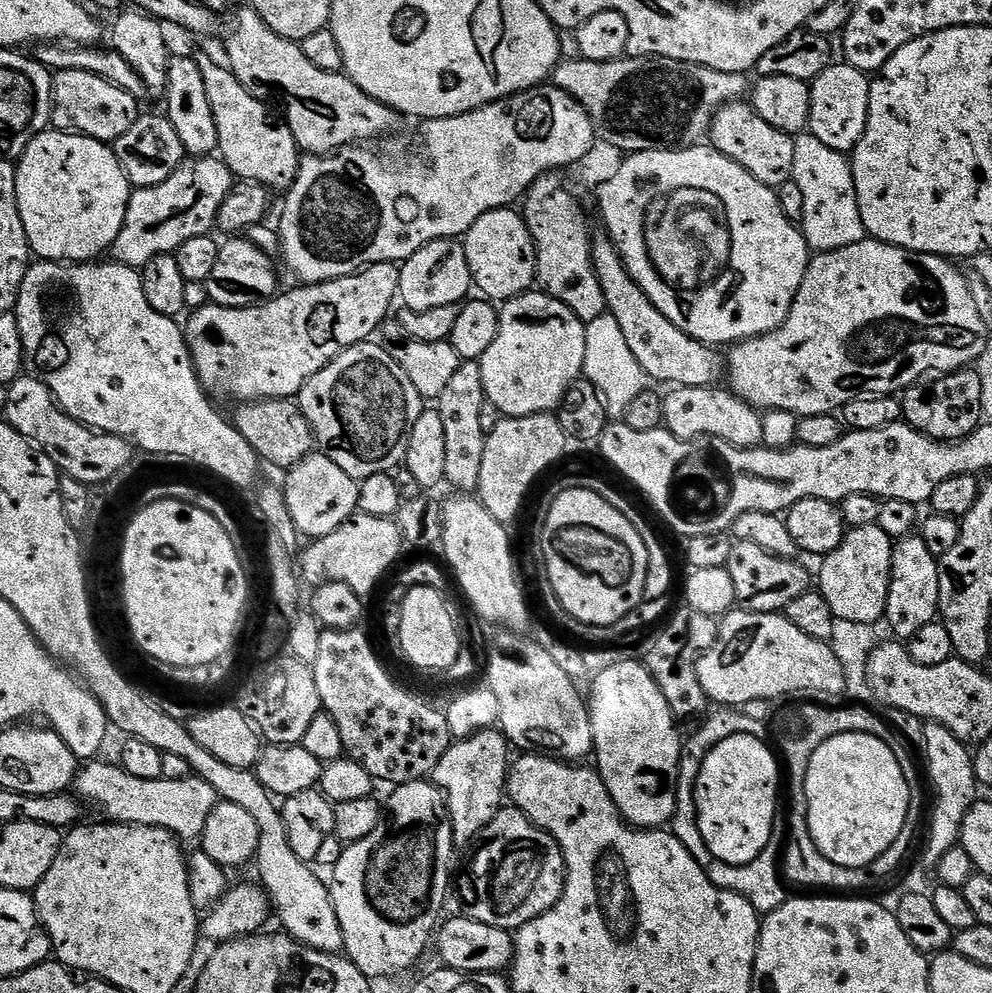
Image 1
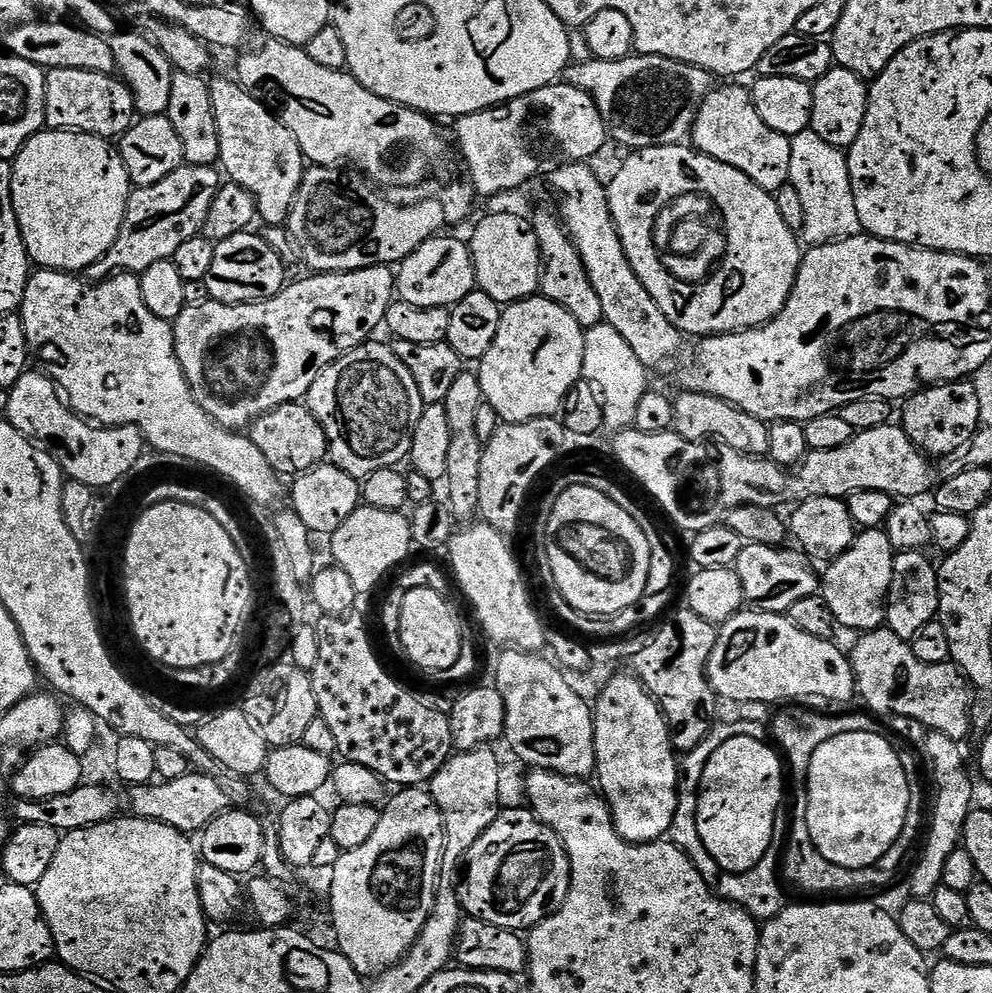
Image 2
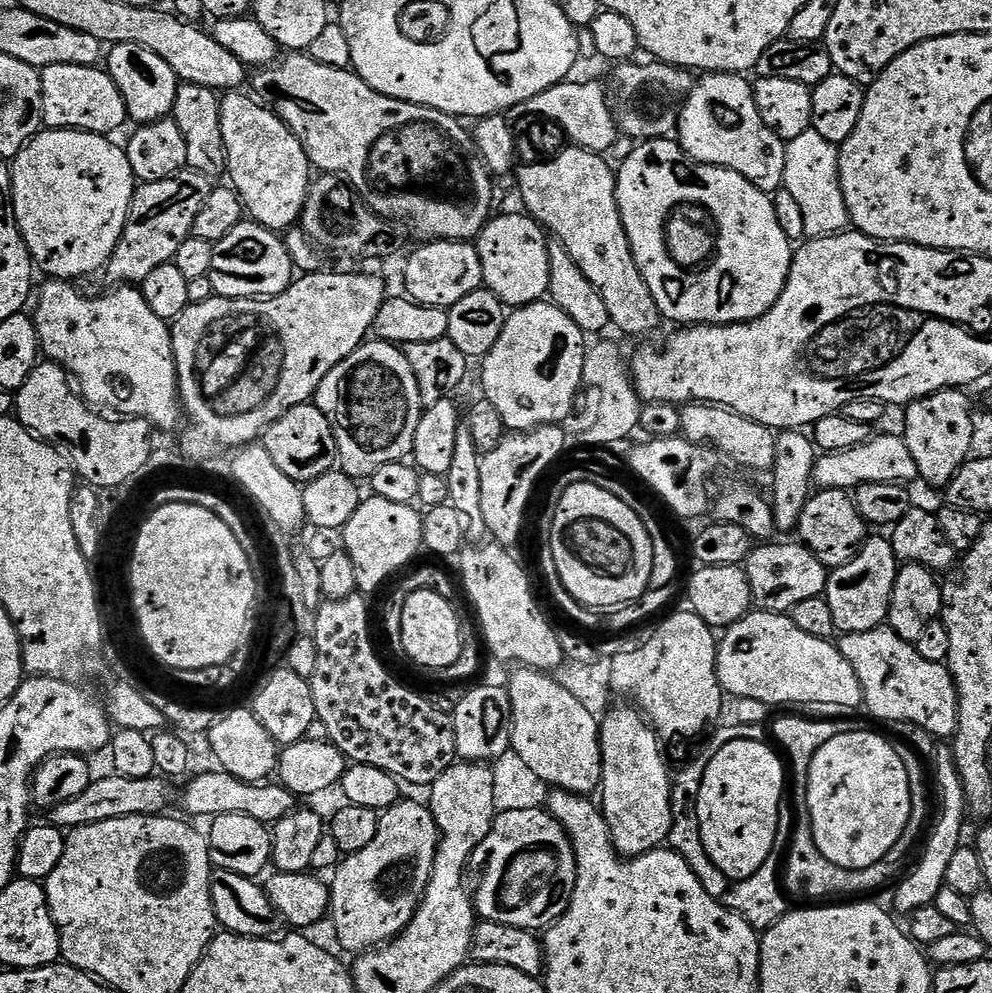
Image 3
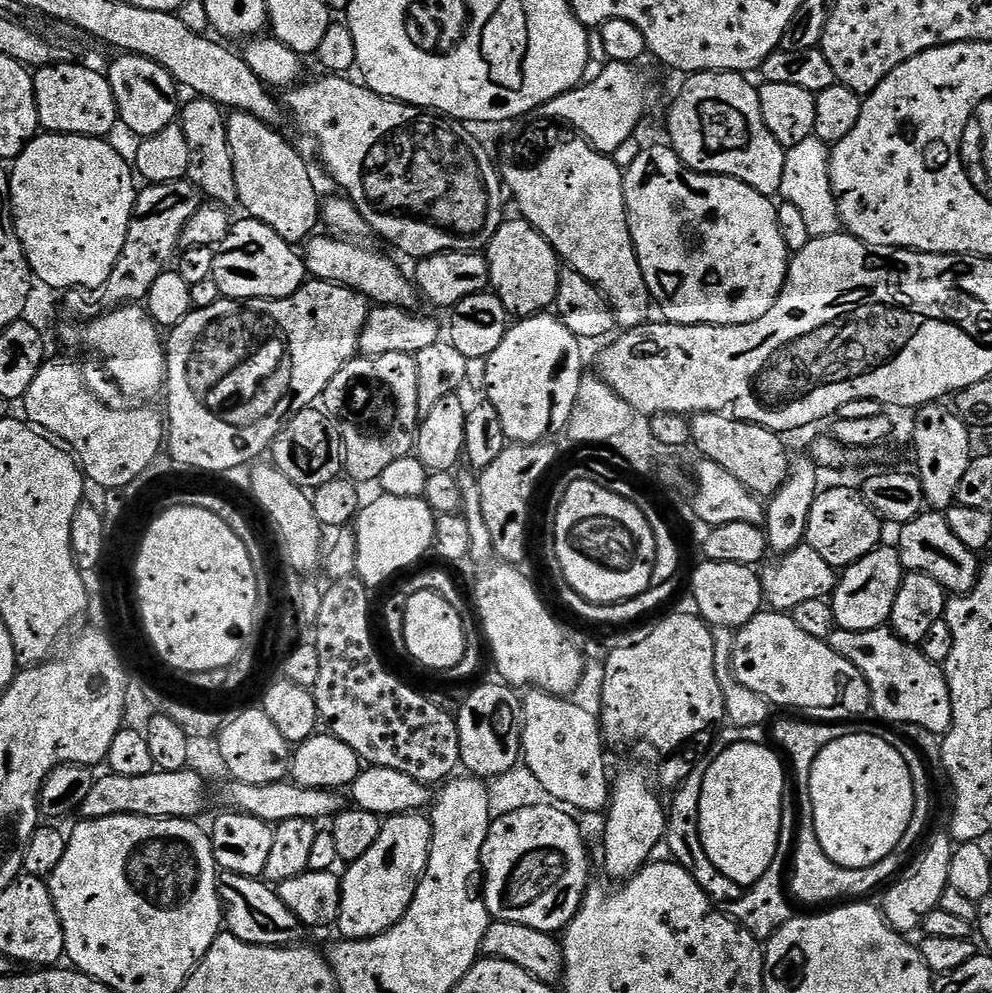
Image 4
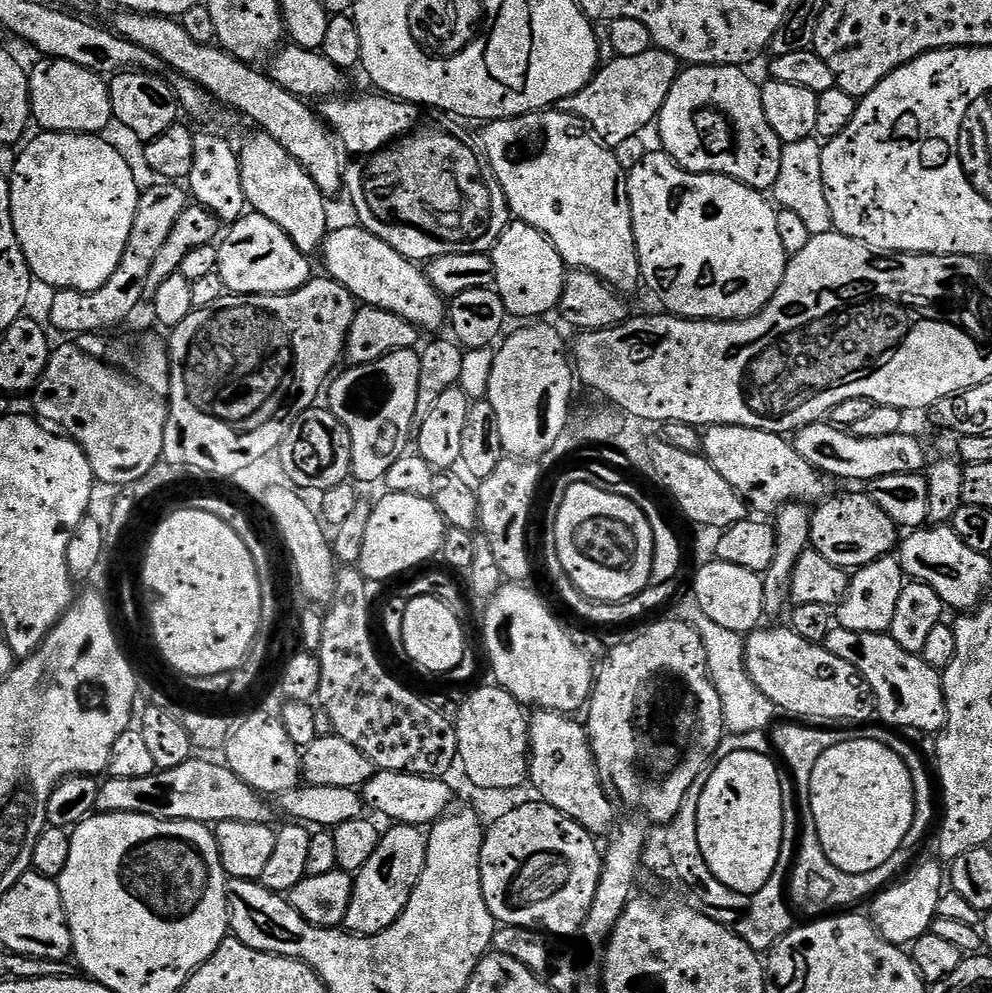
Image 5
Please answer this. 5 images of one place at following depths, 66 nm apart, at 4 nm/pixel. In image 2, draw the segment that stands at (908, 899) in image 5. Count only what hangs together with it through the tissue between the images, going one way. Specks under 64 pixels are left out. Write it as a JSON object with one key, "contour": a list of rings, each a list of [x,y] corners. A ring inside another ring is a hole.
{"contour":[[[929,731],[924,740],[924,752],[932,759],[932,776],[936,779],[936,809],[931,809],[930,823],[926,828],[926,839],[923,841],[924,853],[912,872],[912,893],[916,898],[928,898],[942,884],[942,870],[946,870],[946,858],[961,847],[966,818],[974,811],[972,804],[972,776],[970,764],[964,761],[961,741],[950,738],[941,732]]]}

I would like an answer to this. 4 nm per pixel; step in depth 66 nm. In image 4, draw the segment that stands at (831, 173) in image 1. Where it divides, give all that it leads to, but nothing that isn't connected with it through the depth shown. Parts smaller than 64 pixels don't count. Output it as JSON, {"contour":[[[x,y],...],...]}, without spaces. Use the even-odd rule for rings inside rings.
{"contour":[[[815,134],[806,138],[806,142],[798,142],[798,146],[787,149],[784,153],[782,186],[779,195],[783,203],[795,206],[802,213],[802,218],[814,238],[835,236],[842,228],[836,192],[832,188],[830,176],[831,161],[832,153],[829,145],[822,143]]]}

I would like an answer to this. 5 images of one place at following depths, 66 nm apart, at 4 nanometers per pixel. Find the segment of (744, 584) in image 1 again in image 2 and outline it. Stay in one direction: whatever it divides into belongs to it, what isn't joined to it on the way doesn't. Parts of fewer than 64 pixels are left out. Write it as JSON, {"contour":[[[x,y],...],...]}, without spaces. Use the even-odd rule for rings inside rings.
{"contour":[[[745,544],[742,554],[738,554],[734,565],[738,582],[742,582],[745,605],[751,606],[758,612],[786,614],[790,606],[794,606],[794,602],[802,602],[802,598],[817,595],[822,580],[818,572],[812,569],[813,561],[803,552],[789,548]]]}

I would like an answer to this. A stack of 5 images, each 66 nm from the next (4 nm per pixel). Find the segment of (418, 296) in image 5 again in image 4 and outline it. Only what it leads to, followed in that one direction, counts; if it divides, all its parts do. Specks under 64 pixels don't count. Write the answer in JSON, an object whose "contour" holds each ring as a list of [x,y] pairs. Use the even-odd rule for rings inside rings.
{"contour":[[[313,234],[308,237],[302,248],[304,266],[307,275],[313,280],[331,280],[334,284],[342,284],[353,288],[356,292],[368,297],[377,305],[389,304],[409,310],[417,307],[418,292],[413,281],[408,280],[396,269],[396,264],[388,256],[380,252],[371,252],[363,248],[360,242],[348,238],[337,238],[331,234]]]}

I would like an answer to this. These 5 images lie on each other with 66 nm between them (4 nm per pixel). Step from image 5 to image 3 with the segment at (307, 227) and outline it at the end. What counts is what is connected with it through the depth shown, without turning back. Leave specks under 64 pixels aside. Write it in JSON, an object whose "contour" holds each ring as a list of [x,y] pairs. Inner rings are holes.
{"contour":[[[240,90],[229,92],[220,101],[226,176],[227,179],[232,179],[229,180],[231,187],[236,189],[241,202],[244,203],[245,213],[263,228],[269,228],[271,232],[277,234],[284,234],[301,223],[308,189],[314,180],[314,169],[308,163],[308,155],[302,142],[298,142],[296,135],[284,125],[279,115],[259,99],[251,95],[243,96],[244,94]]]}

